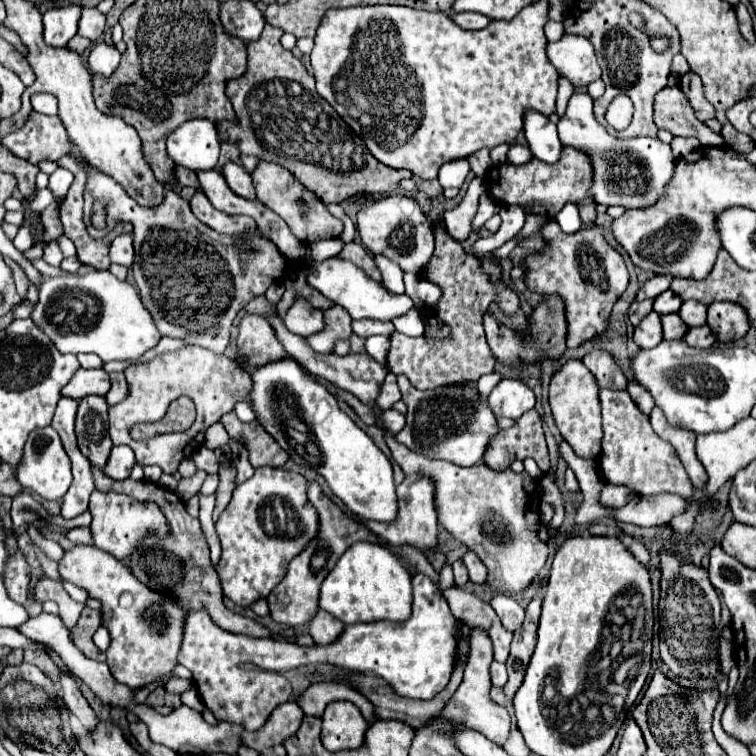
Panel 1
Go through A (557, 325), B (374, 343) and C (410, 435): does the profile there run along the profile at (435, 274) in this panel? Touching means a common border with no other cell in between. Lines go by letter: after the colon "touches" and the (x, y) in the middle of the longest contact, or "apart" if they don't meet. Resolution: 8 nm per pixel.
A: touches (485, 335)
B: touches (388, 350)
C: touches (432, 388)

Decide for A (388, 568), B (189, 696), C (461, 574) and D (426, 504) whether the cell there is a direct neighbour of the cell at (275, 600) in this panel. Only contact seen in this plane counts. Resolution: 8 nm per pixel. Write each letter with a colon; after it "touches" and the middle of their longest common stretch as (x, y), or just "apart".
A: touches (338, 560)
B: apart
C: apart
D: touches (375, 534)

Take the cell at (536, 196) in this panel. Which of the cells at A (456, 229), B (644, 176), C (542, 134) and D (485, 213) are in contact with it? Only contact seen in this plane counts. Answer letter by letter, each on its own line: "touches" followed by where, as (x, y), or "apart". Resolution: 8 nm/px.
A: touches (485, 185)
B: touches (591, 171)
C: touches (549, 163)
D: touches (494, 198)

